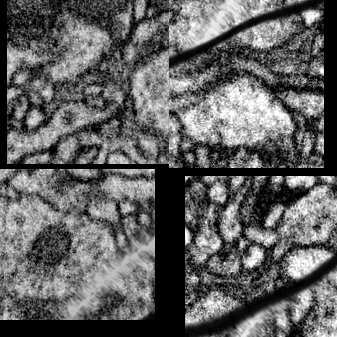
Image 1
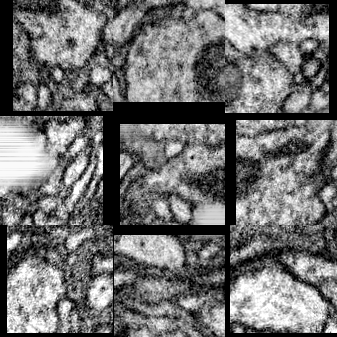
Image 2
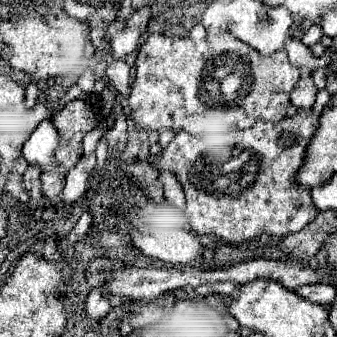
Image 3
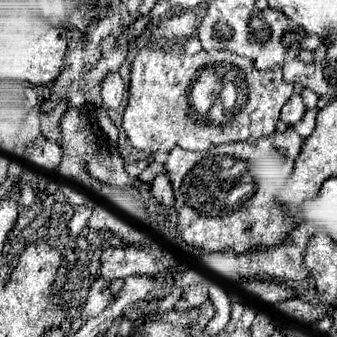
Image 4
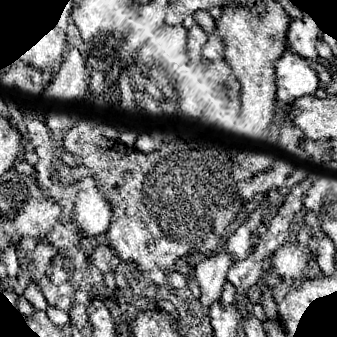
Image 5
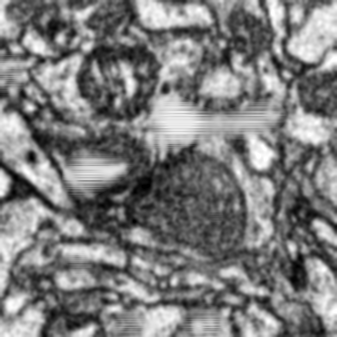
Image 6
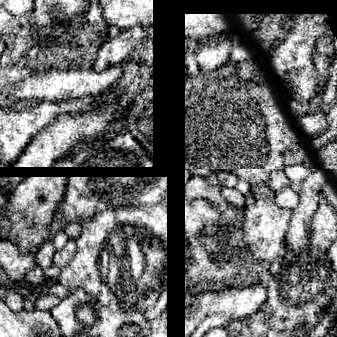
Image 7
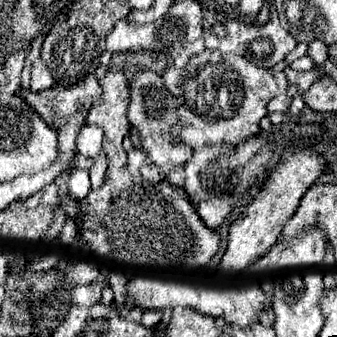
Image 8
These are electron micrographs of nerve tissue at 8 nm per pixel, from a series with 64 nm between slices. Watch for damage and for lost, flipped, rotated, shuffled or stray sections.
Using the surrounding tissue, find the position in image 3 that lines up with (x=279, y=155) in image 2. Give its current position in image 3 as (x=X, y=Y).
(x=272, y=150)

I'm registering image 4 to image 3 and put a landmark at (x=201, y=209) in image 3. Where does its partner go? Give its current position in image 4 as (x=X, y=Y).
(x=192, y=228)

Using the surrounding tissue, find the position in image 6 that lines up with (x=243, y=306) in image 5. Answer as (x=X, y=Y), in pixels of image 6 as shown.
(x=221, y=319)

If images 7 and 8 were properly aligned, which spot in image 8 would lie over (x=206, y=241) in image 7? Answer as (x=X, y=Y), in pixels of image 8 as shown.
(x=162, y=98)

